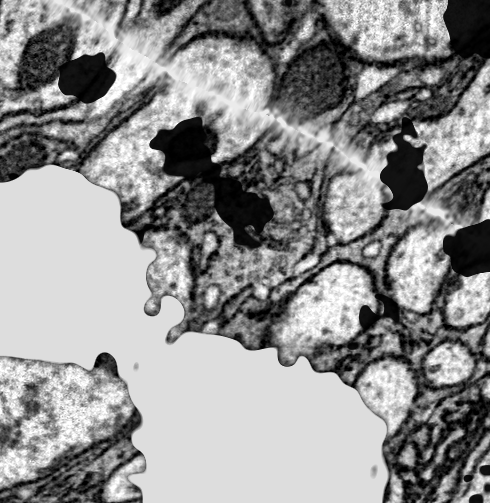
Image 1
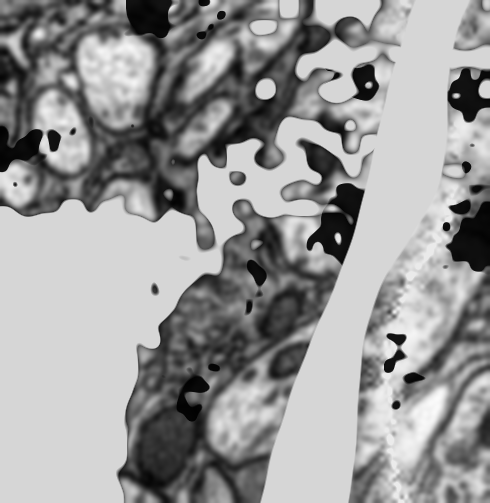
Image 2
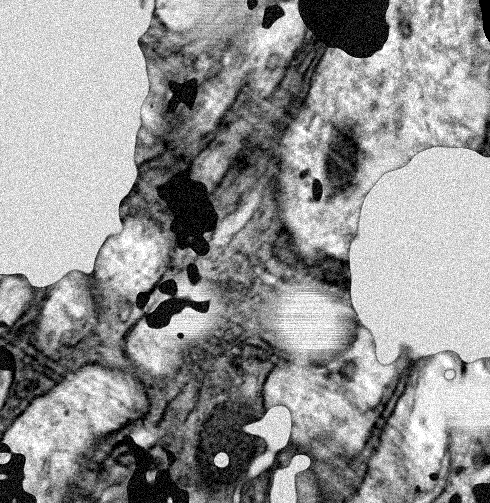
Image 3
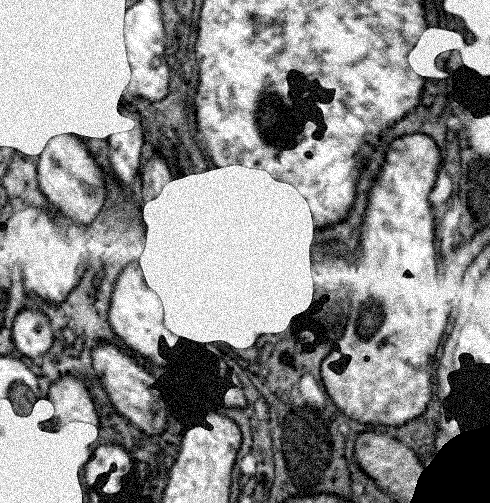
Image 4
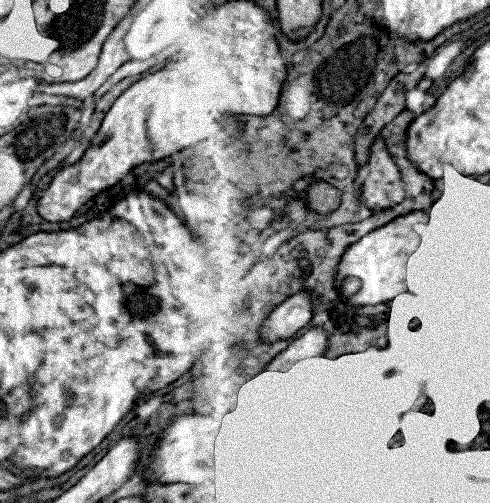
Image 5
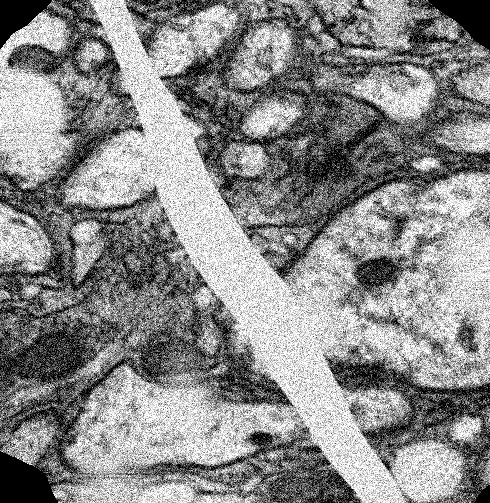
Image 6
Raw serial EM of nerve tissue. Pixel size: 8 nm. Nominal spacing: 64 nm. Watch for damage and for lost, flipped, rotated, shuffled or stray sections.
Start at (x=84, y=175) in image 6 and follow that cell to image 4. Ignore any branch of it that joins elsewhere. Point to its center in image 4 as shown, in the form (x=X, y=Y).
(x=148, y=323)

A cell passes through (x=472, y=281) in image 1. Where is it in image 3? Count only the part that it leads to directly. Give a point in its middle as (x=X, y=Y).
(x=3, y=306)

